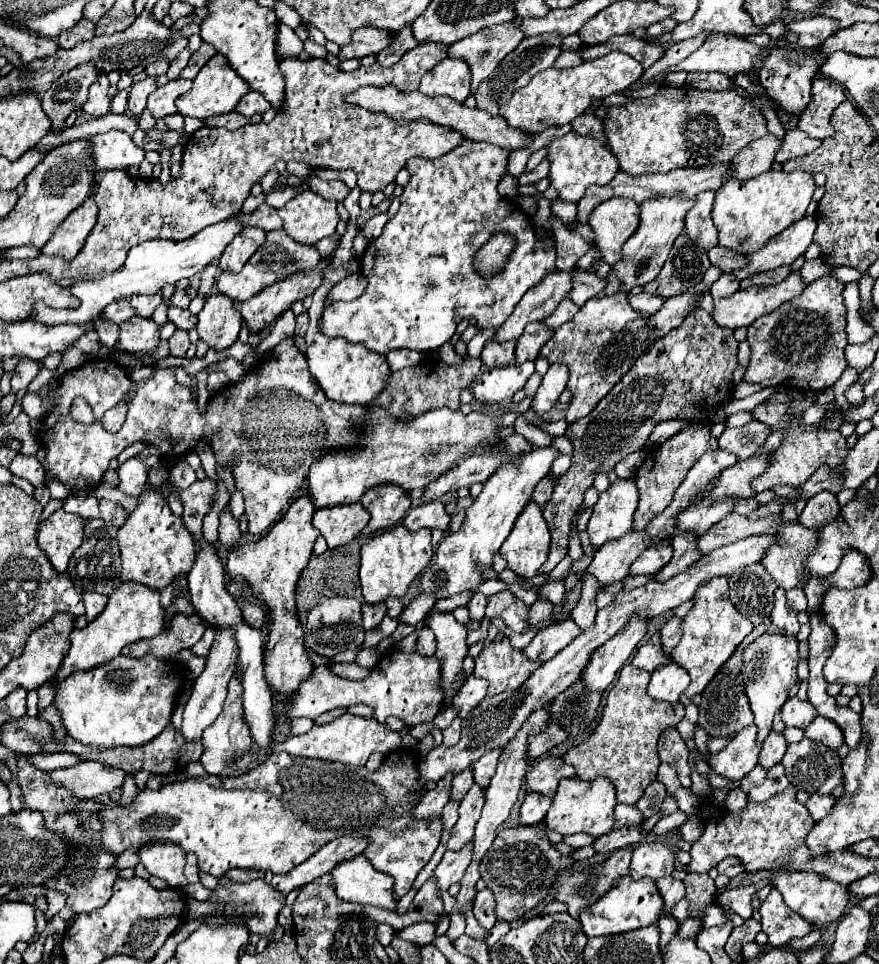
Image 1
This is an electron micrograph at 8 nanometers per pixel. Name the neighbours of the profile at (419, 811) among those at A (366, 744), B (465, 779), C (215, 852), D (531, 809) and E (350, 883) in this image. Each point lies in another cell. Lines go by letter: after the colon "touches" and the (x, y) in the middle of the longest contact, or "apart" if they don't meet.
A: apart
B: touches (450, 787)
C: touches (422, 819)
D: apart
E: apart

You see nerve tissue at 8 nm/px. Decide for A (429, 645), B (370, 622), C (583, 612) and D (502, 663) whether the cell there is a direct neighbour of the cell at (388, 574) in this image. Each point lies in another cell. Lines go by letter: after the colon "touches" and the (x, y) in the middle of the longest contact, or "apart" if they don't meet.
A: apart
B: touches (372, 604)
C: apart
D: apart

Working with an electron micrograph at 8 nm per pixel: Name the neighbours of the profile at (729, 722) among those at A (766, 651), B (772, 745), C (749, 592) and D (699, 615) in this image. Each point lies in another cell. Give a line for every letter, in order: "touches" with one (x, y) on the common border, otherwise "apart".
A: touches (743, 676)
B: apart
C: touches (762, 621)
D: touches (726, 661)

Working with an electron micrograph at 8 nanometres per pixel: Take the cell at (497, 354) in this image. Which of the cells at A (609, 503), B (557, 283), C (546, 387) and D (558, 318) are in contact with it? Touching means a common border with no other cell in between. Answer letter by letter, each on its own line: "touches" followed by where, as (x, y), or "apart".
A: apart
B: touches (502, 341)
C: apart
D: apart

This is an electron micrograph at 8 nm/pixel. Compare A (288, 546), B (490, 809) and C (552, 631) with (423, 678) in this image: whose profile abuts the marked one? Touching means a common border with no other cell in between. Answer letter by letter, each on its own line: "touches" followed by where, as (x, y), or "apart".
A: touches (290, 696)
B: apart
C: apart

